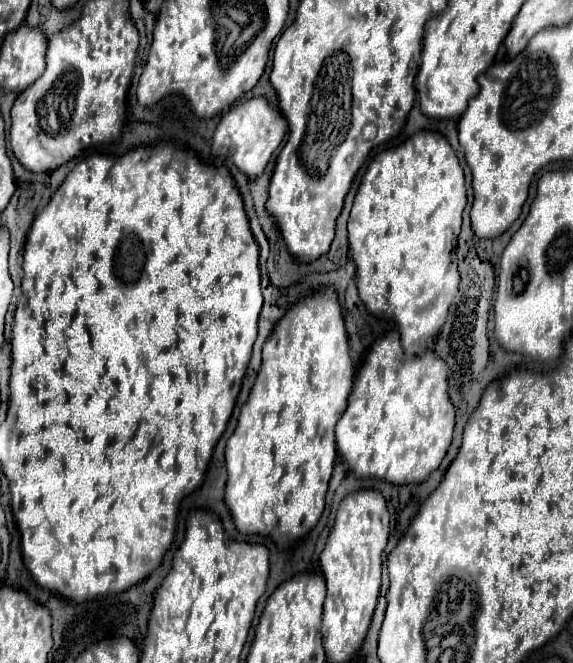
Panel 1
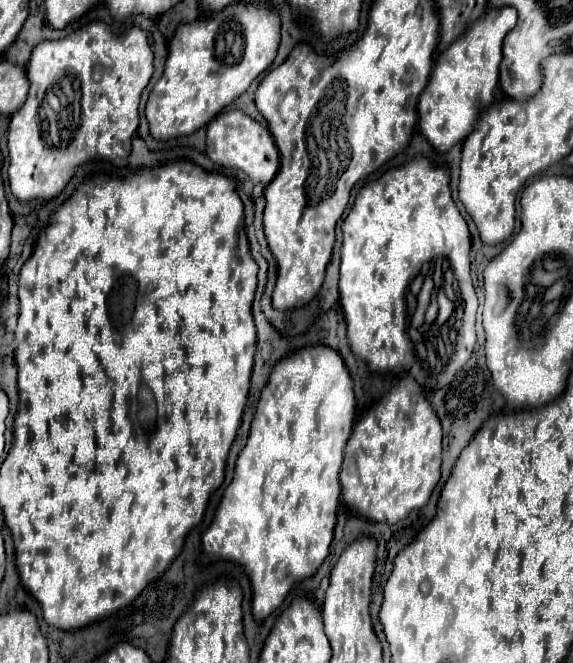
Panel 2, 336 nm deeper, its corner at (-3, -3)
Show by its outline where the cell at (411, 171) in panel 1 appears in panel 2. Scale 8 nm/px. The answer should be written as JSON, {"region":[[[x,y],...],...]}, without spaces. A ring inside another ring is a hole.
{"region":[[[414,157],[402,167],[384,173],[380,179],[360,189],[350,213],[342,221],[342,263],[340,263],[340,305],[348,325],[348,345],[352,353],[366,361],[374,373],[400,373],[406,369],[416,383],[428,391],[448,385],[456,371],[470,359],[476,345],[476,311],[478,297],[470,277],[470,231],[450,195],[450,173],[444,167],[432,165],[424,157]],[[446,255],[454,271],[456,283],[464,301],[464,317],[456,329],[456,341],[430,341],[426,319],[420,311],[424,269],[430,269],[430,259]]]}

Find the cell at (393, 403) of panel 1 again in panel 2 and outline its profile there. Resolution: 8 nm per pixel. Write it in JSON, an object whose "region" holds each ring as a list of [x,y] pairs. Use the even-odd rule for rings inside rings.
{"region":[[[400,373],[397,384],[386,393],[368,413],[359,418],[346,443],[346,457],[340,471],[342,501],[356,515],[376,523],[398,523],[408,517],[412,509],[428,503],[434,485],[440,479],[440,453],[442,453],[442,427],[434,415],[432,405],[426,401],[424,391],[412,377]]]}

